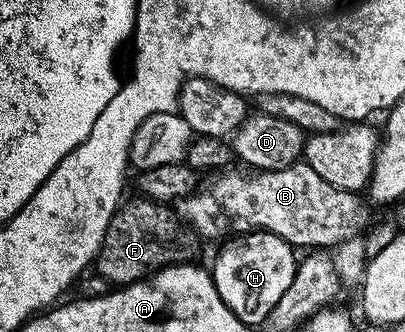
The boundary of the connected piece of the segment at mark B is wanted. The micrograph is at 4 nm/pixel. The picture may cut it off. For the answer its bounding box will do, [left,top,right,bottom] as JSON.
[177,161,363,249]

